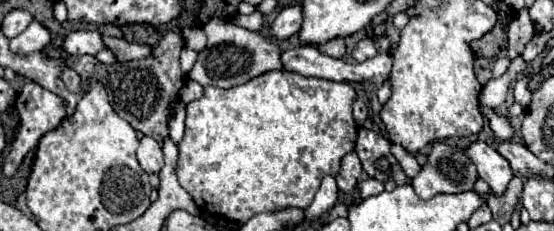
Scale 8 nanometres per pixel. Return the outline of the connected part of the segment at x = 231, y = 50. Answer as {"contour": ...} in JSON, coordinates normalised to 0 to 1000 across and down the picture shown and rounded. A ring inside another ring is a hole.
{"contour":[[[379,82],[372,117],[365,117],[375,152],[375,195],[357,229],[357,264],[339,316],[343,342],[361,368],[394,368],[394,377],[426,377],[437,368],[480,307],[505,299],[505,212],[495,177],[473,160],[469,143],[448,134],[422,100],[404,100],[401,82]]]}

